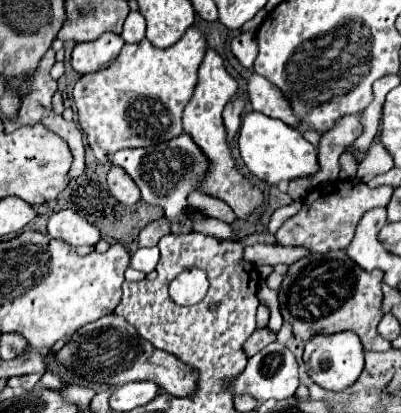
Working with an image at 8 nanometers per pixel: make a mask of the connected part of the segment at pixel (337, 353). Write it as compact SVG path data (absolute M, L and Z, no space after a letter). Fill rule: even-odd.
M352 331L334 333L334 335L316 335L306 343L304 349L304 363L308 369L308 375L312 381L324 389L330 391L342 391L344 387L350 387L356 383L364 369L364 349L360 345L360 339Z

